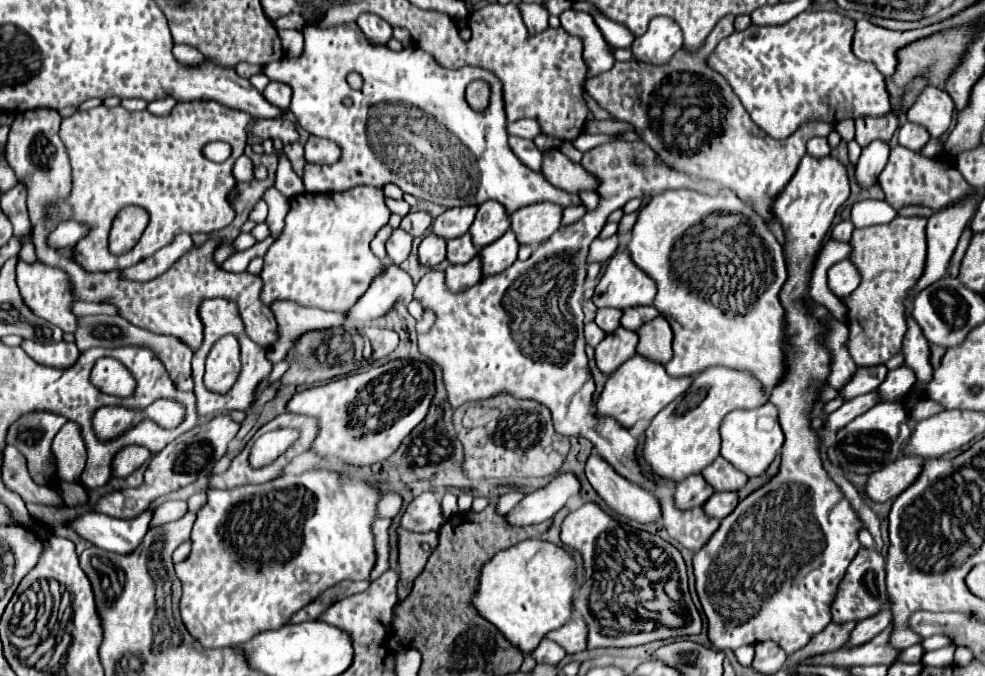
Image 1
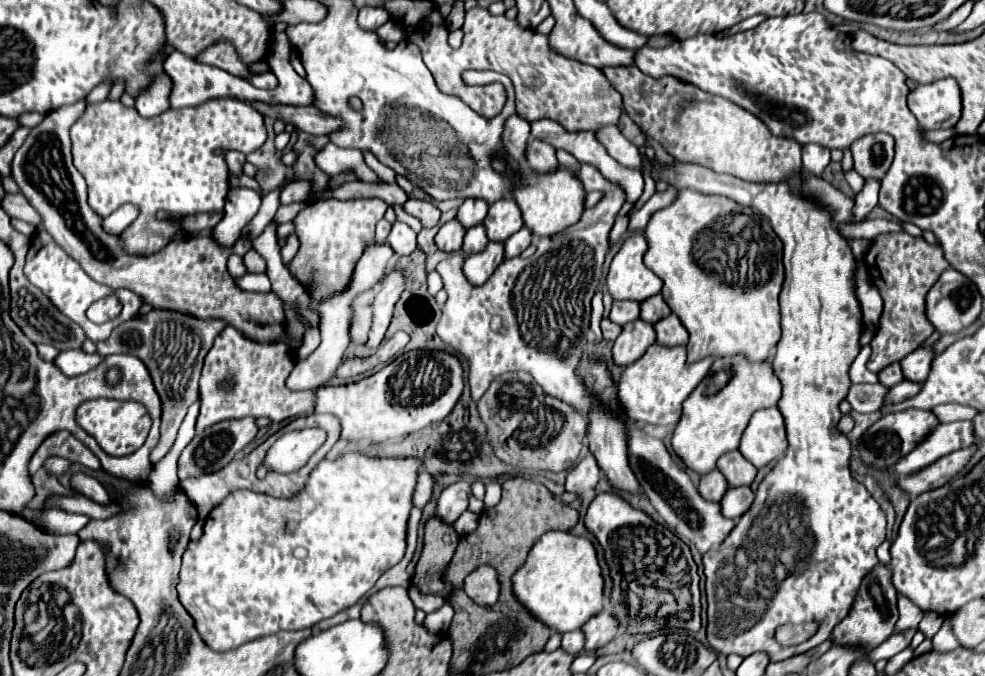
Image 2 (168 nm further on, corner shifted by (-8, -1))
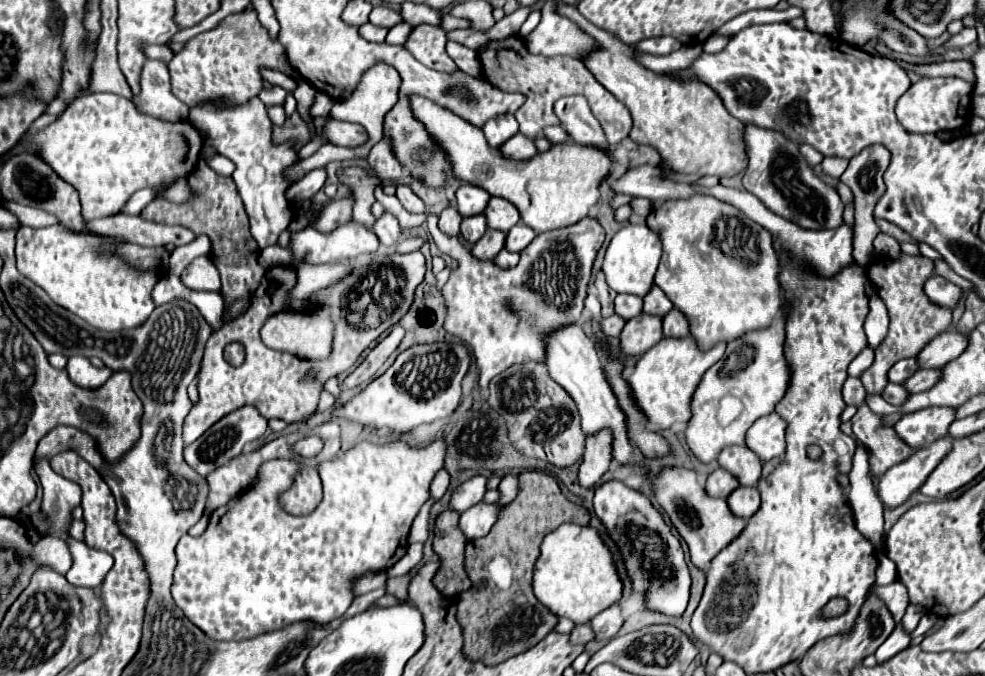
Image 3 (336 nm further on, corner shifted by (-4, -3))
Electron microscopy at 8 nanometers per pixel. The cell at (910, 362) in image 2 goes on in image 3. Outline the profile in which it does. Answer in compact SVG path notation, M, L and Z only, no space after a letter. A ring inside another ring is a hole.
M940 333L934 337L918 355L918 369L938 369L948 361L958 357L966 349L966 335L960 333Z

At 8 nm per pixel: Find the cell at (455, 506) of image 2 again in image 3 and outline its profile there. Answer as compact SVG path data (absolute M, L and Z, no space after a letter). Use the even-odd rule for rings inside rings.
M476 475L464 483L460 483L454 493L452 493L452 499L450 499L450 509L462 513L470 507L474 507L476 503L482 501L484 497L484 491L486 491L486 477L482 475Z

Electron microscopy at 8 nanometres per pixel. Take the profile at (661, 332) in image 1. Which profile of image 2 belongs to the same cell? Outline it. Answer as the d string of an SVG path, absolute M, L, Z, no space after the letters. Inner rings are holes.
M672 313L666 319L658 321L654 325L656 333L658 333L658 343L666 345L666 347L674 347L674 345L686 345L688 343L688 331L684 329L682 321Z

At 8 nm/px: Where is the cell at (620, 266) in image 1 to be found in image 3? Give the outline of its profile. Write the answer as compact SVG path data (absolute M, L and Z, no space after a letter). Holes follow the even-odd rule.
M630 223L624 229L620 229L608 249L606 249L606 257L604 257L604 275L606 275L606 283L616 291L616 293L632 293L638 297L644 297L652 285L654 285L654 273L658 267L662 255L662 243L658 239L656 233L652 233L646 223Z

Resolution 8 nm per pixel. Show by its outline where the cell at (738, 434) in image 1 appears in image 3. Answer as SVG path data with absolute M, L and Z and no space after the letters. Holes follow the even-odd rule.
M770 413L754 421L746 433L746 447L752 449L760 461L770 461L772 457L784 455L786 421L778 413Z

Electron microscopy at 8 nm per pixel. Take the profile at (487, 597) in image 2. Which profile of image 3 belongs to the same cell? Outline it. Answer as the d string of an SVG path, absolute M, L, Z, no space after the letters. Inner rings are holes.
M446 509L436 517L434 523L434 553L440 557L440 569L432 583L442 595L458 595L474 587L464 571L464 545L466 537L458 529L458 513Z

